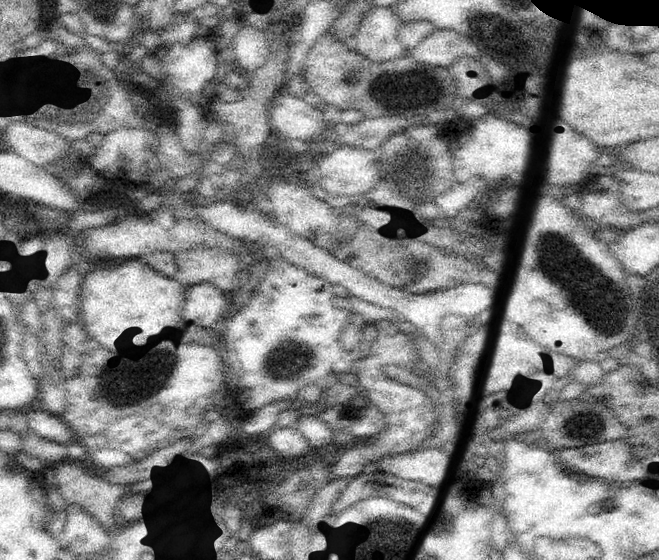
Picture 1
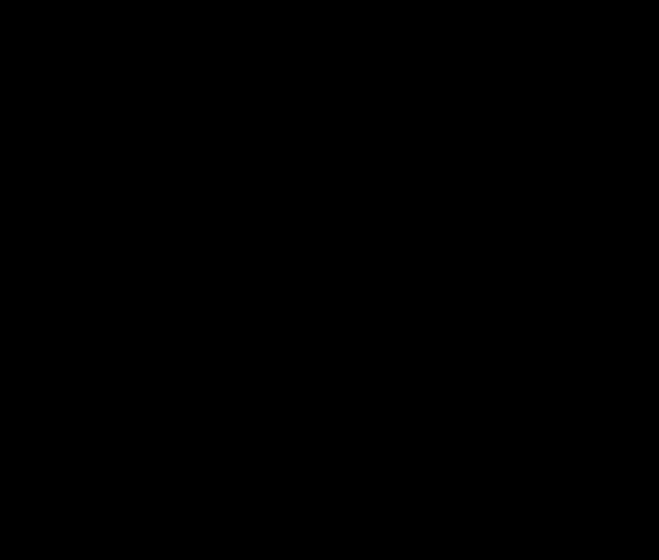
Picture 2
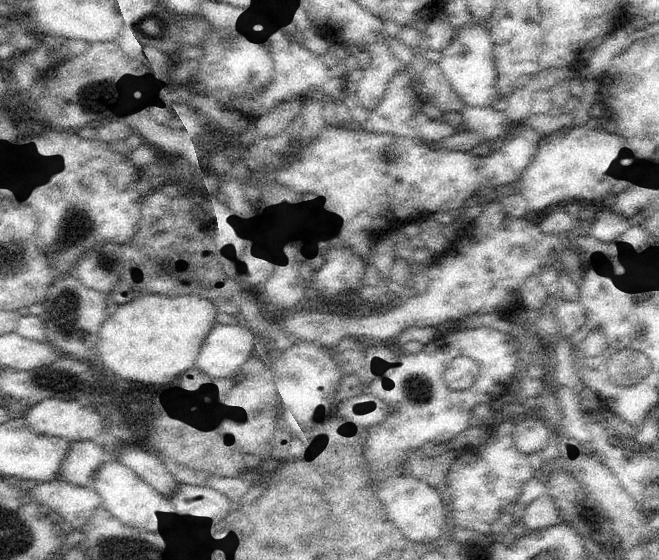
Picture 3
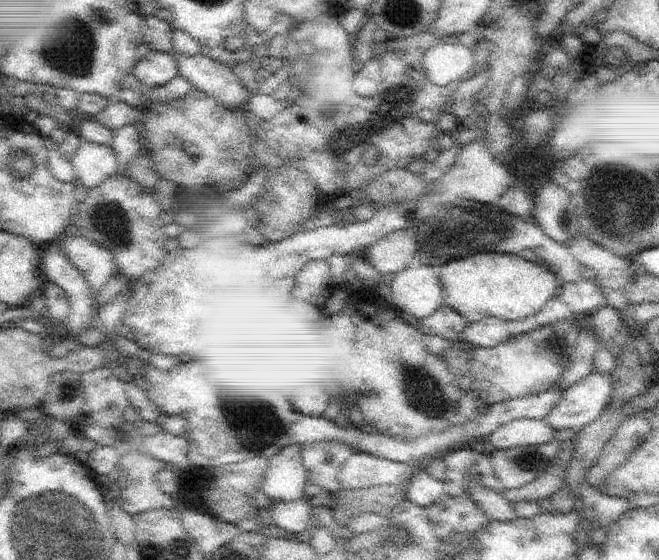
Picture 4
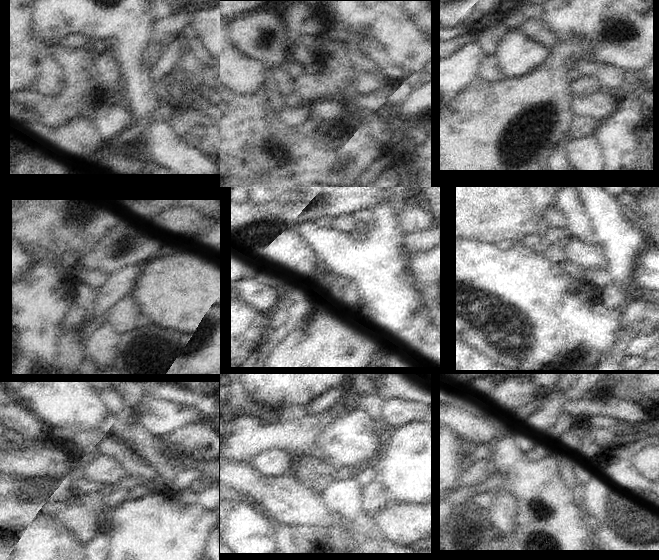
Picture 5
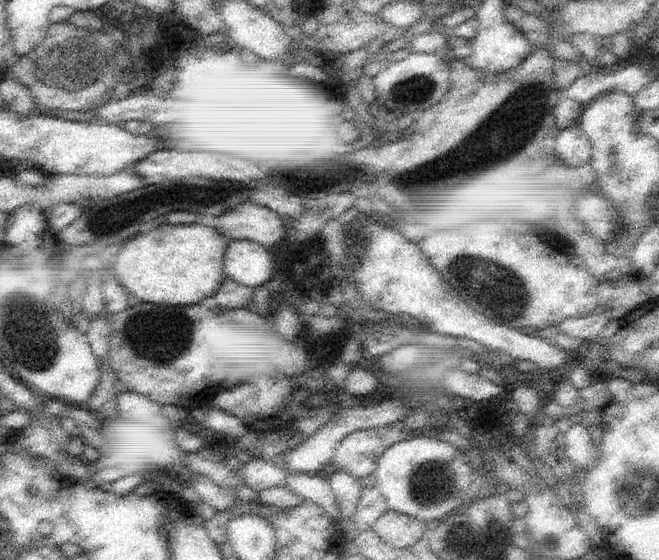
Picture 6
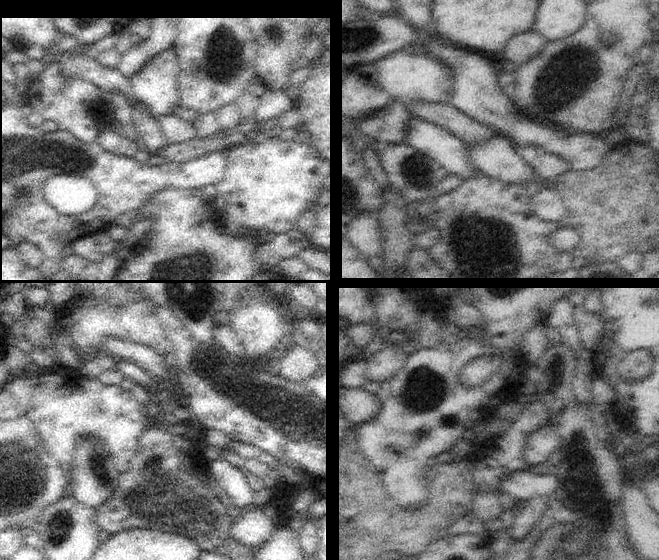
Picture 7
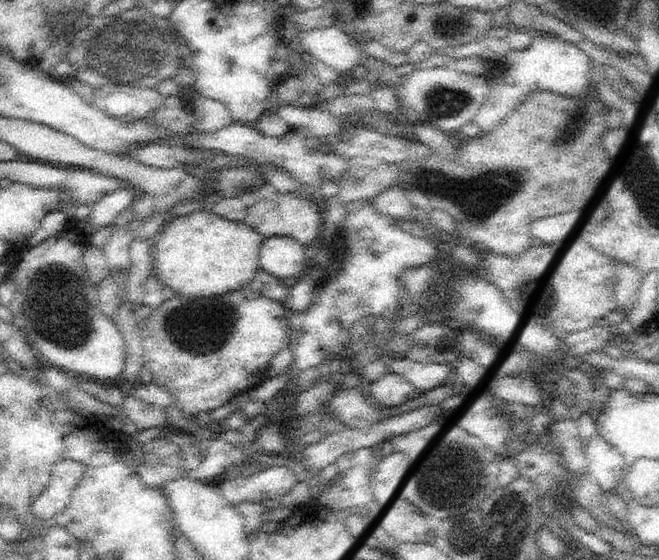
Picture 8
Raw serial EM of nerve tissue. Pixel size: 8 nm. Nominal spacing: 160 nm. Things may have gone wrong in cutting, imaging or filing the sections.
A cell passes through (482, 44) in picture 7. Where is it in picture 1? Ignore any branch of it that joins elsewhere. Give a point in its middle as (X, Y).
(126, 308)

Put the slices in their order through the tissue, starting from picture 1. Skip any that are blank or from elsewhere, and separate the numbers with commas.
1, 8, 6, 5, 4, 7, 3

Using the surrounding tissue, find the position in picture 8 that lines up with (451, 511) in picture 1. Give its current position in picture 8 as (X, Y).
(545, 438)

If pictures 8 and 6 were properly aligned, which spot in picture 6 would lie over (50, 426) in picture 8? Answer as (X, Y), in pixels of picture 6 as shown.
(17, 437)

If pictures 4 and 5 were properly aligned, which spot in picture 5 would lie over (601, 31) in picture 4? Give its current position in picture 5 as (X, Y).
(70, 57)

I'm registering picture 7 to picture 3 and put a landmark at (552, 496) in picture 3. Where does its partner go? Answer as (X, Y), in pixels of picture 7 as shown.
(561, 497)

